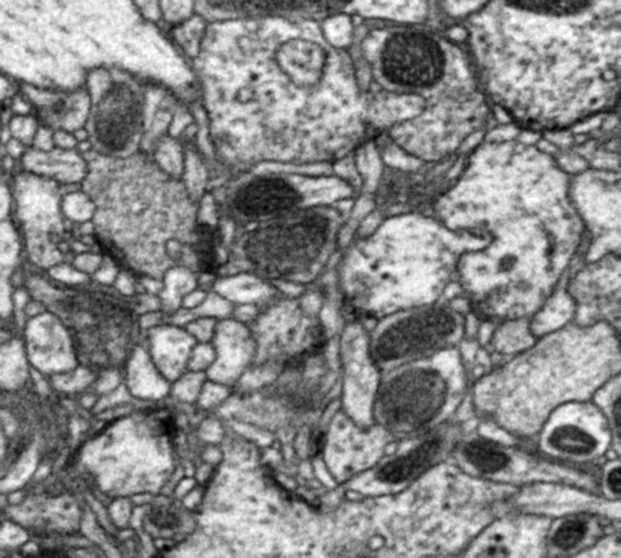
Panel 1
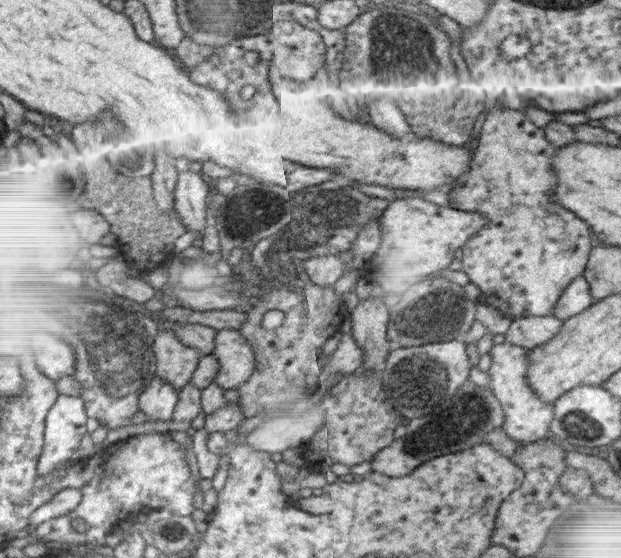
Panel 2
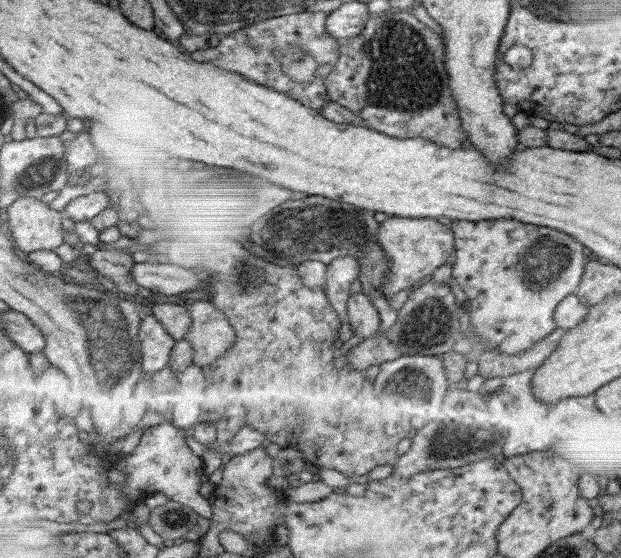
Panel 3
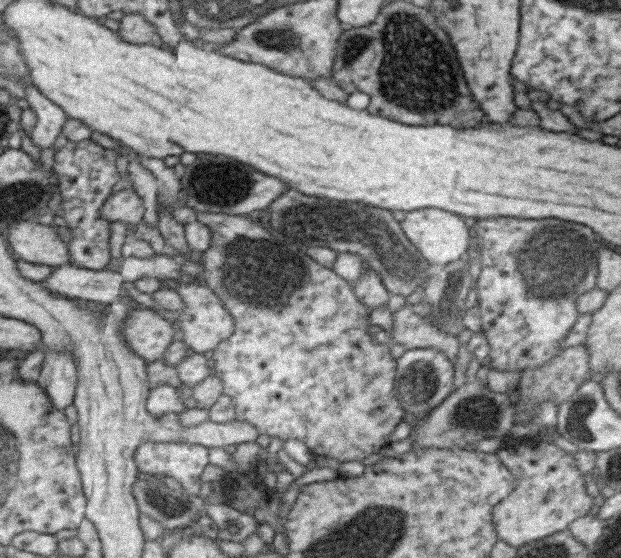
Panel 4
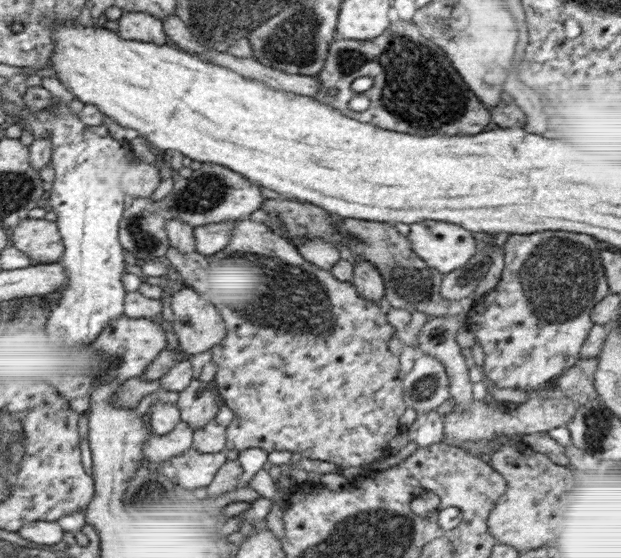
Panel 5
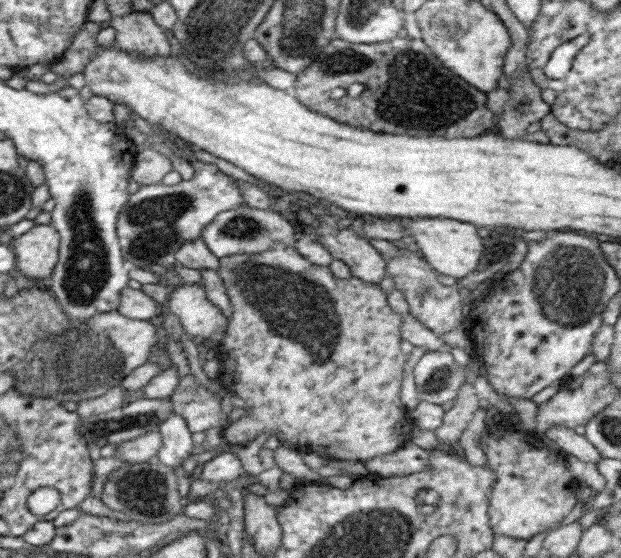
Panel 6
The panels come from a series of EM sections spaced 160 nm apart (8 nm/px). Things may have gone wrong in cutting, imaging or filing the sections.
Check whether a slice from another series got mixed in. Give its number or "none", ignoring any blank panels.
none

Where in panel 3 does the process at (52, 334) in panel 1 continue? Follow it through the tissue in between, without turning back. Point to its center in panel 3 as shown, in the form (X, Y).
(30, 339)

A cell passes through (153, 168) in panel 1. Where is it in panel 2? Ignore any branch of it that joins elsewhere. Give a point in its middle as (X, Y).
(146, 235)

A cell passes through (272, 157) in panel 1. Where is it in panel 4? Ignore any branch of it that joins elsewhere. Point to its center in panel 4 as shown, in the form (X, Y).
(301, 40)

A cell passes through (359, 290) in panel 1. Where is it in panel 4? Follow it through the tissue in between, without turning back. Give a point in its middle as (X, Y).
(442, 238)

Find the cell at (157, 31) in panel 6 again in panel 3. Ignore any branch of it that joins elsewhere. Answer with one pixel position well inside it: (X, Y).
(133, 4)

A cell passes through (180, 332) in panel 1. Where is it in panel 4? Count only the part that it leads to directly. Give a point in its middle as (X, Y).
(146, 333)

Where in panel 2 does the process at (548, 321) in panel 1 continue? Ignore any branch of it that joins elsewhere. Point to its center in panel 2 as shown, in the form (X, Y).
(577, 299)

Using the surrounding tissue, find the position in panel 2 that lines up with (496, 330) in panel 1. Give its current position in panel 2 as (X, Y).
(503, 315)

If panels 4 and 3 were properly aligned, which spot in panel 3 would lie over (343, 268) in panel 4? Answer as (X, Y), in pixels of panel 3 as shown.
(334, 277)

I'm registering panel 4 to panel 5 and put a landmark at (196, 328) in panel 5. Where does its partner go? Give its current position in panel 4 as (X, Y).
(198, 318)

